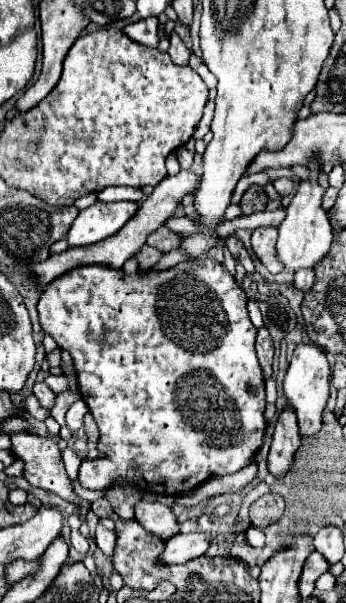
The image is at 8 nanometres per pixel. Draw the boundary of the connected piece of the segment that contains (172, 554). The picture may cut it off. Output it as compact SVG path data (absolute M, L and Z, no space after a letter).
M193 532L193 534L177 534L171 542L165 544L161 554L161 562L169 564L185 564L197 556L203 556L211 546L213 536L209 532Z

